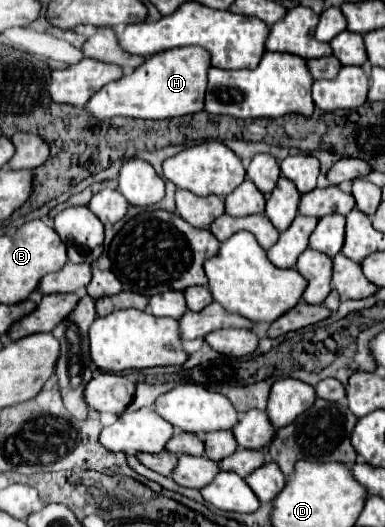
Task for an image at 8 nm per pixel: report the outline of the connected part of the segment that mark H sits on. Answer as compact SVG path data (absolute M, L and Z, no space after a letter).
M178 47L148 57L132 73L104 85L84 105L84 111L96 119L138 117L138 119L168 119L204 109L204 87L210 55L202 47Z

